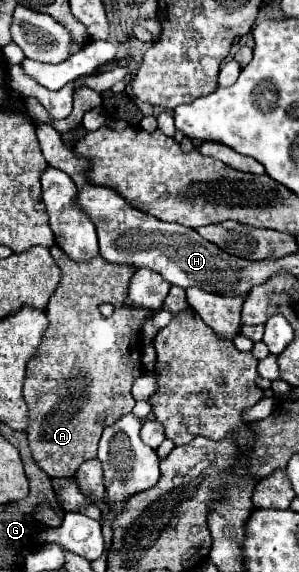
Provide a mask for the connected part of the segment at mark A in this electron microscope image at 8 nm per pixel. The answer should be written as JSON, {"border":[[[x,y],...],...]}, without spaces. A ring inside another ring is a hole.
{"border":[[[57,245],[51,247],[51,255],[53,255],[55,263],[57,263],[59,269],[61,269],[61,283],[59,283],[55,295],[53,295],[53,297],[49,299],[49,303],[47,303],[45,313],[47,313],[47,319],[49,319],[49,327],[47,327],[47,331],[45,331],[45,335],[43,335],[43,341],[41,341],[41,345],[37,347],[35,355],[33,355],[33,357],[29,359],[29,363],[27,363],[27,375],[25,375],[25,385],[23,385],[23,397],[25,397],[27,407],[29,407],[29,423],[31,423],[31,425],[29,425],[29,429],[27,429],[27,435],[29,435],[29,447],[31,447],[33,459],[37,461],[37,465],[39,465],[51,479],[55,479],[55,477],[75,477],[75,473],[77,473],[77,469],[79,469],[79,465],[81,465],[83,461],[95,459],[95,457],[97,457],[97,445],[99,445],[99,439],[101,439],[101,433],[103,433],[103,427],[97,425],[97,417],[105,415],[105,425],[113,425],[117,419],[121,419],[121,415],[129,413],[129,411],[135,407],[135,399],[133,399],[133,395],[131,395],[131,387],[133,387],[137,375],[145,373],[145,367],[143,367],[143,361],[141,361],[141,353],[143,353],[141,325],[143,325],[143,321],[145,321],[147,317],[153,317],[155,311],[141,311],[141,307],[125,307],[125,303],[123,303],[123,301],[125,301],[125,291],[129,289],[129,279],[133,277],[135,267],[117,267],[117,265],[113,265],[113,263],[101,259],[99,255],[93,257],[93,259],[89,259],[89,261],[77,263],[77,261],[69,259]],[[101,303],[111,303],[111,305],[115,307],[115,309],[113,309],[113,315],[103,317],[101,311],[99,311],[99,305],[101,305]]]}

